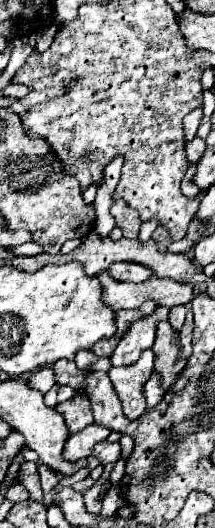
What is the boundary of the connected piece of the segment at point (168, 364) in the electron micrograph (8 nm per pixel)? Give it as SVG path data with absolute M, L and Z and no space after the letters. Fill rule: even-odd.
M169 322L157 324L157 338L153 344L155 352L155 370L163 376L163 388L177 380L179 372L185 368L185 362L179 358L179 334L169 326Z

